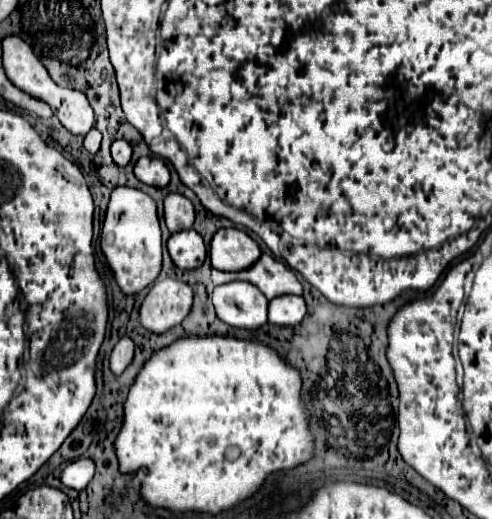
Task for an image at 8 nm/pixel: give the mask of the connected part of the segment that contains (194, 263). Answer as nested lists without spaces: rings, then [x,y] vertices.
[[[178,231],[168,239],[168,253],[176,267],[180,269],[196,269],[206,259],[206,247],[198,231]]]

